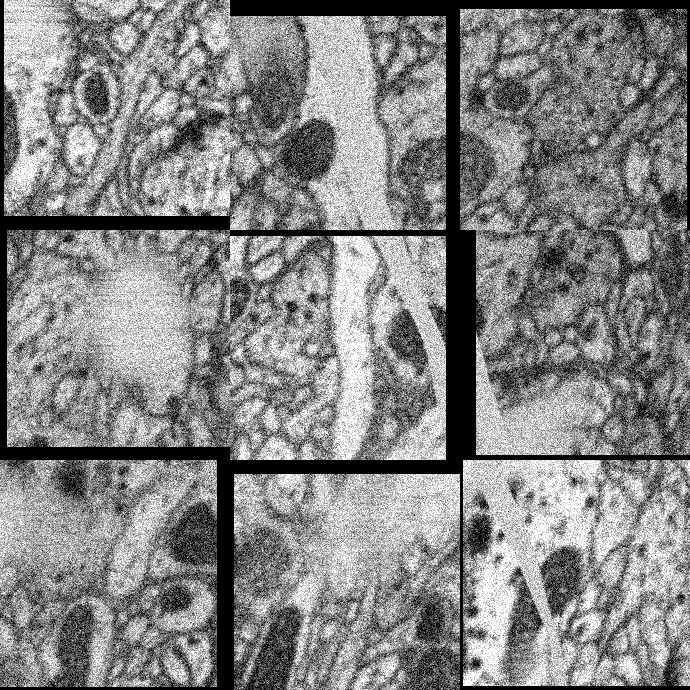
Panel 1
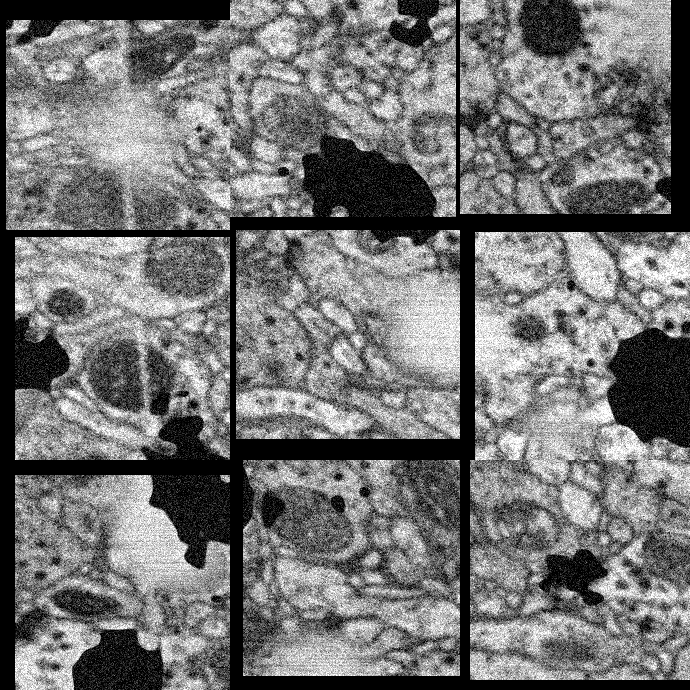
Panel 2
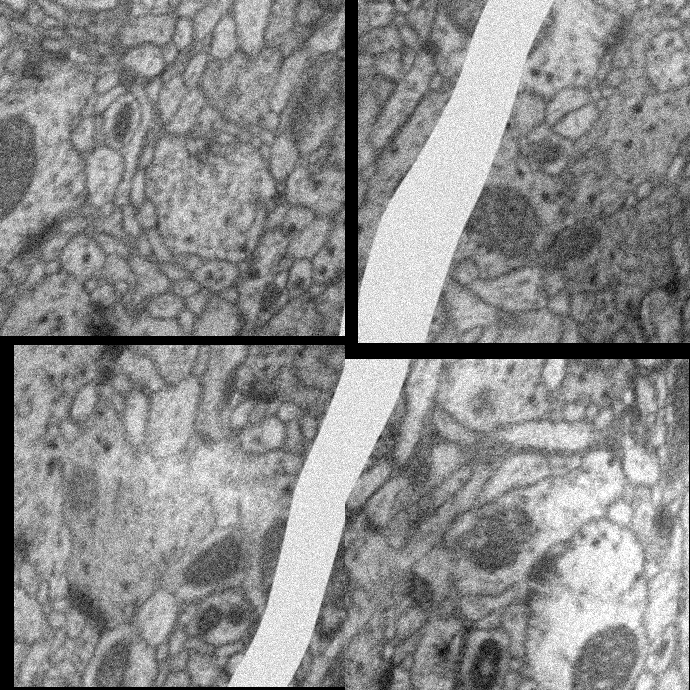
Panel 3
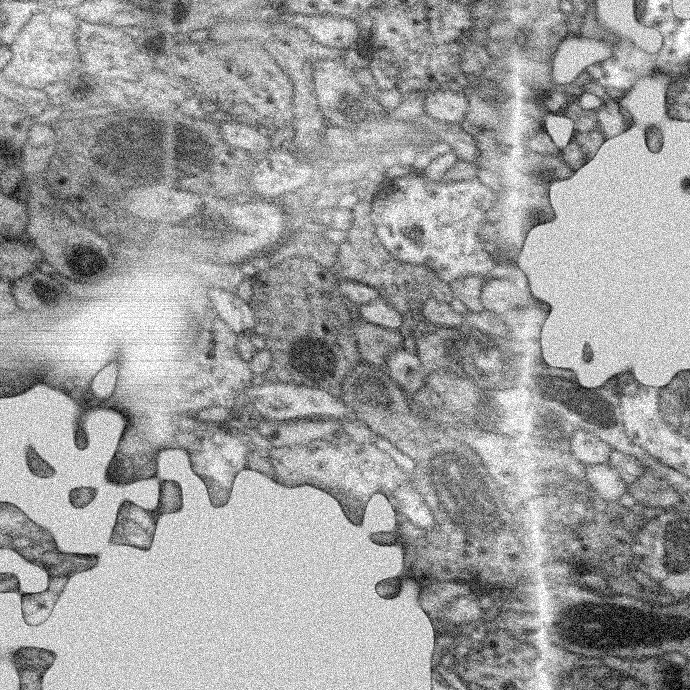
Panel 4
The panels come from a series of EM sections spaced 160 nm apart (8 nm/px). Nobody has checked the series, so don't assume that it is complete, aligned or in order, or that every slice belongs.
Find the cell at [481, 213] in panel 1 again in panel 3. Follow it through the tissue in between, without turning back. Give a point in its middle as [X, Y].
[521, 289]

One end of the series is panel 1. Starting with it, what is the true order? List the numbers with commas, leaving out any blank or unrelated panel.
1, 3, 4, 2

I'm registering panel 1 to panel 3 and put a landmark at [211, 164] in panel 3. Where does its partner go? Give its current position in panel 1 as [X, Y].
[196, 138]

